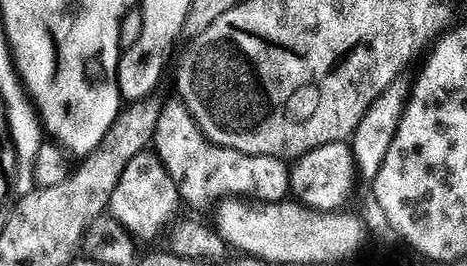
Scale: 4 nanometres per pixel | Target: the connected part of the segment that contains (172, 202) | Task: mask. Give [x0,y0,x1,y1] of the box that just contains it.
[109,152,180,239]

